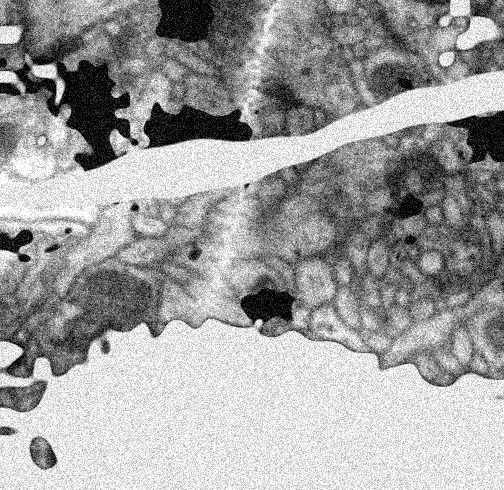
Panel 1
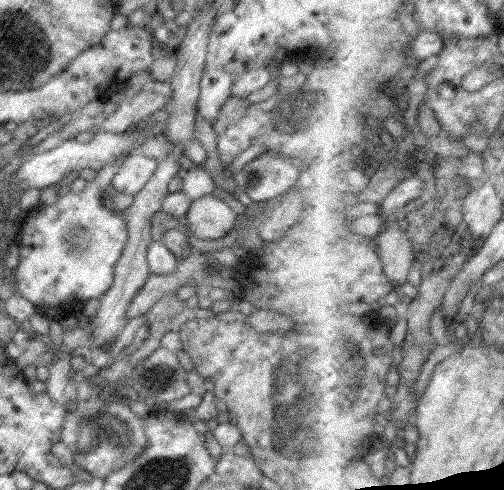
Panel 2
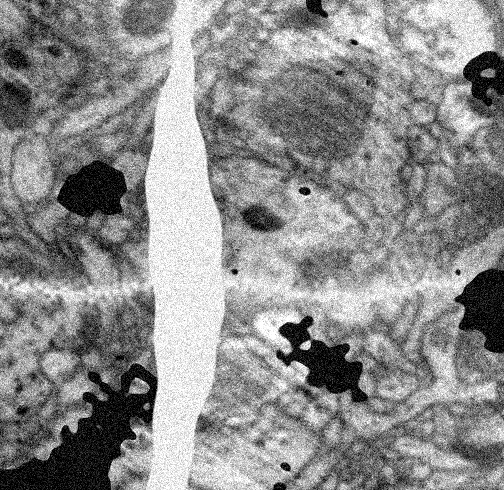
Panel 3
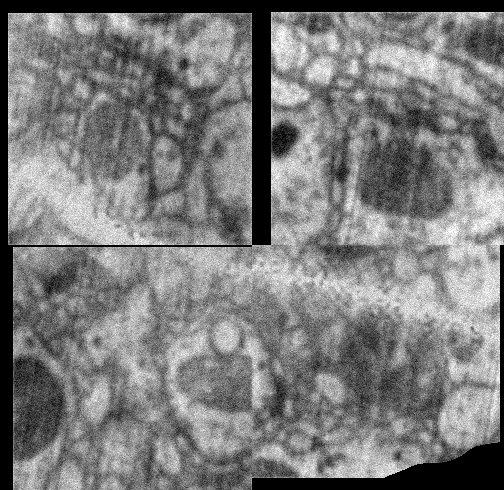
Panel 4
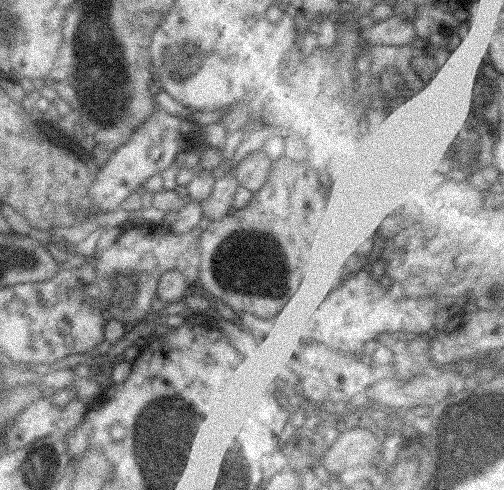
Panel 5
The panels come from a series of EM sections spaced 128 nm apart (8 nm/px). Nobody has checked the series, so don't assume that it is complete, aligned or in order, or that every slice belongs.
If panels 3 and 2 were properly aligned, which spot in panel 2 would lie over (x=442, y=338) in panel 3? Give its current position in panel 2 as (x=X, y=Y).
(x=118, y=237)

